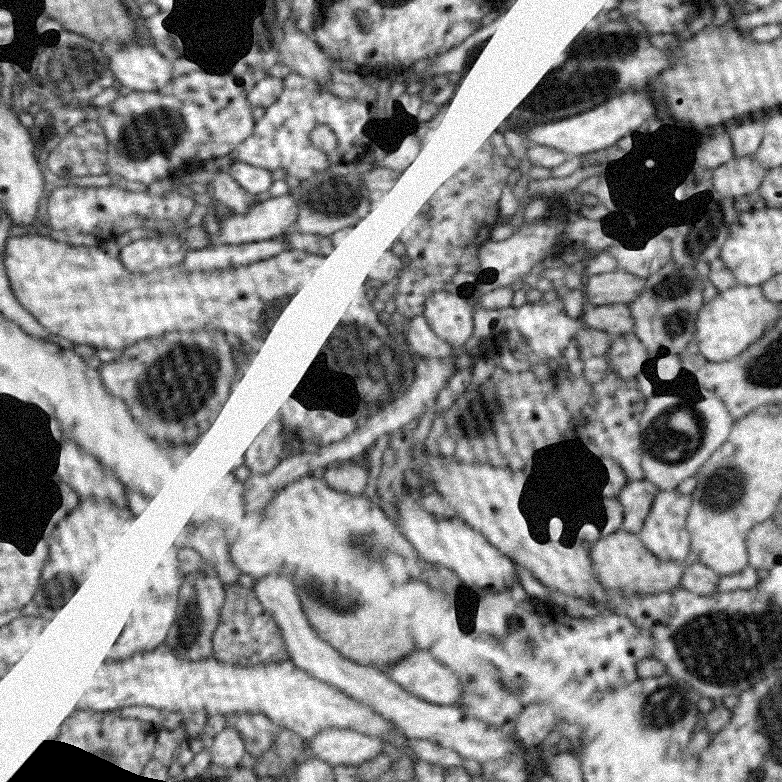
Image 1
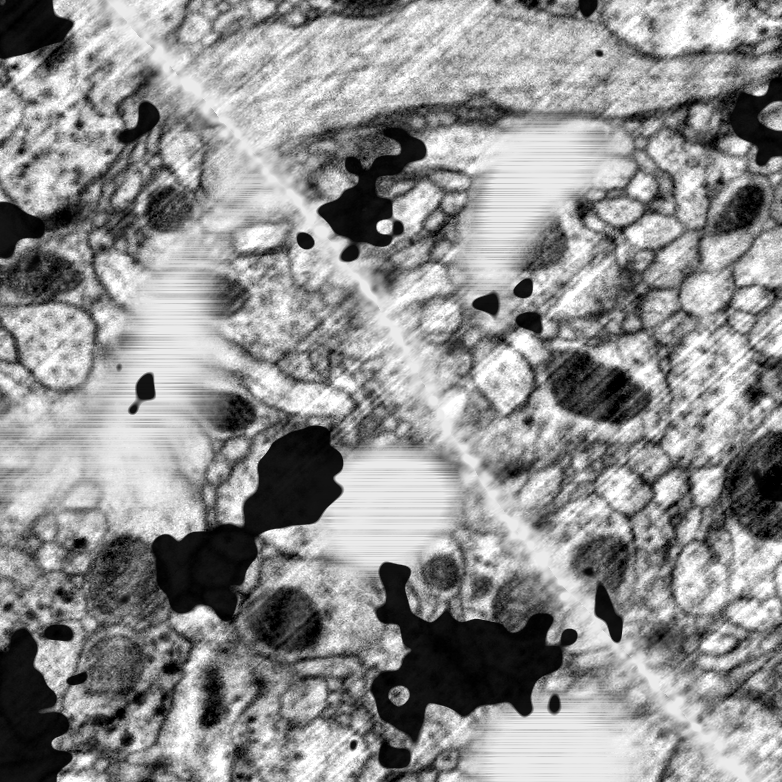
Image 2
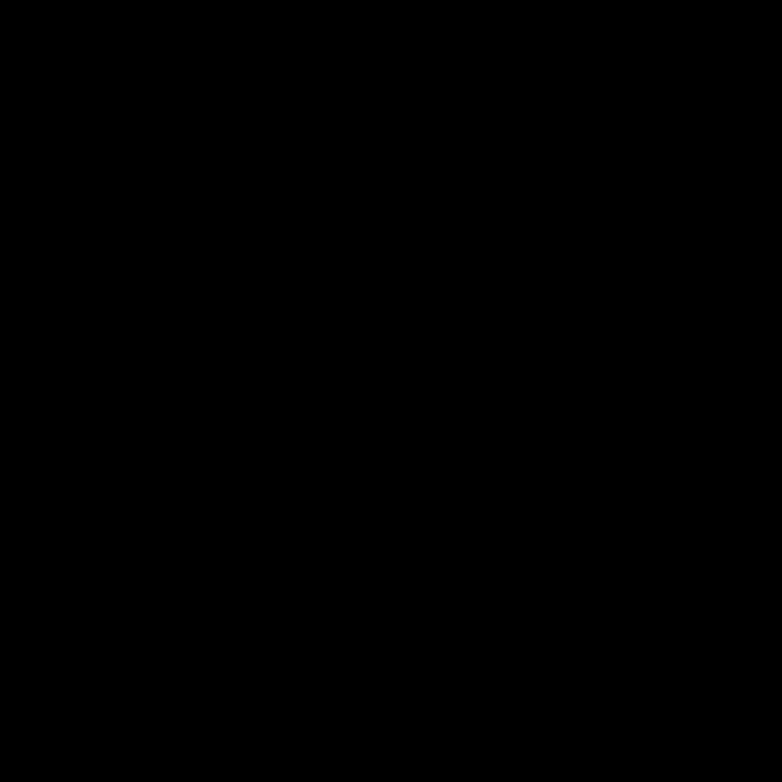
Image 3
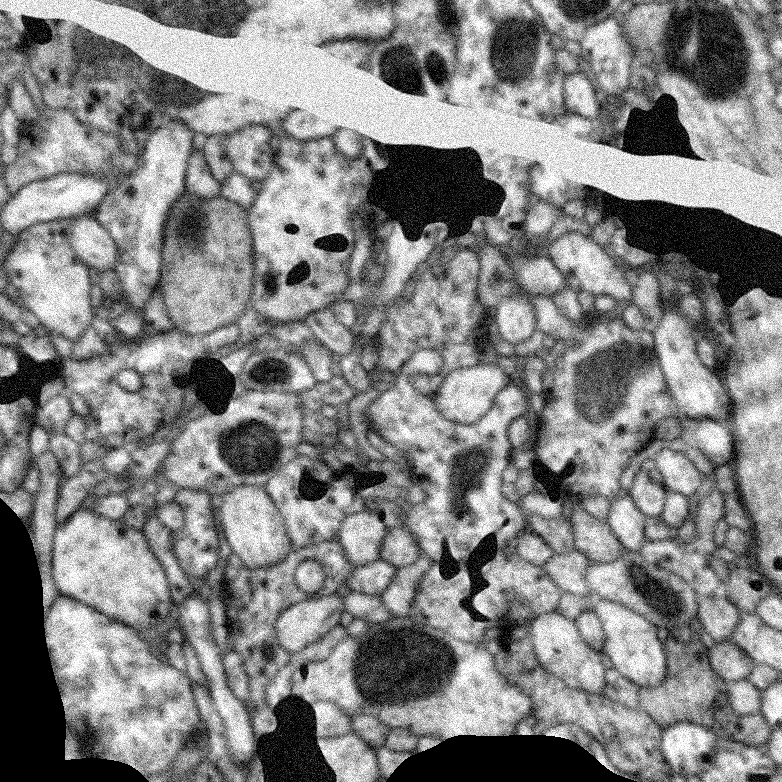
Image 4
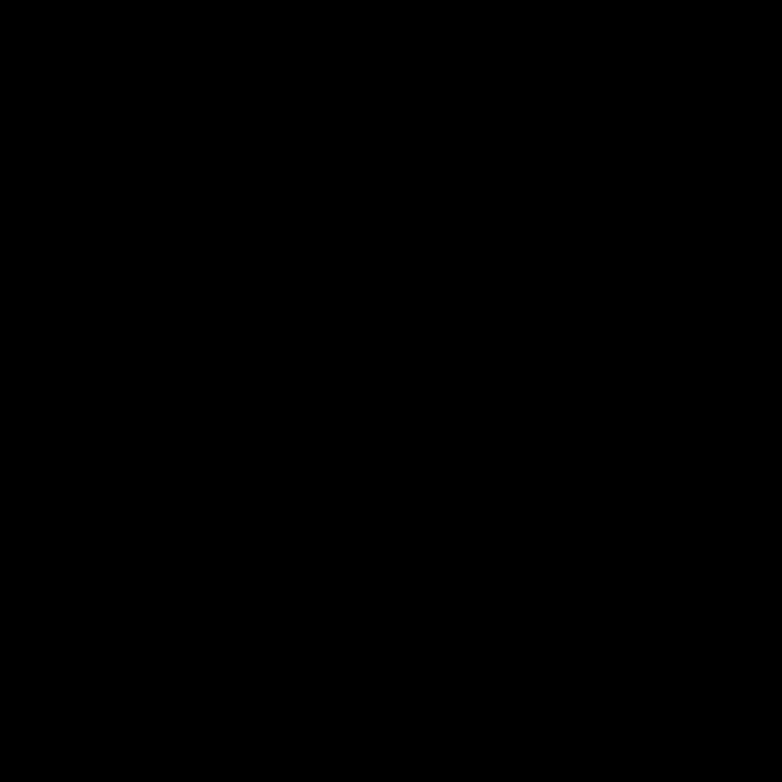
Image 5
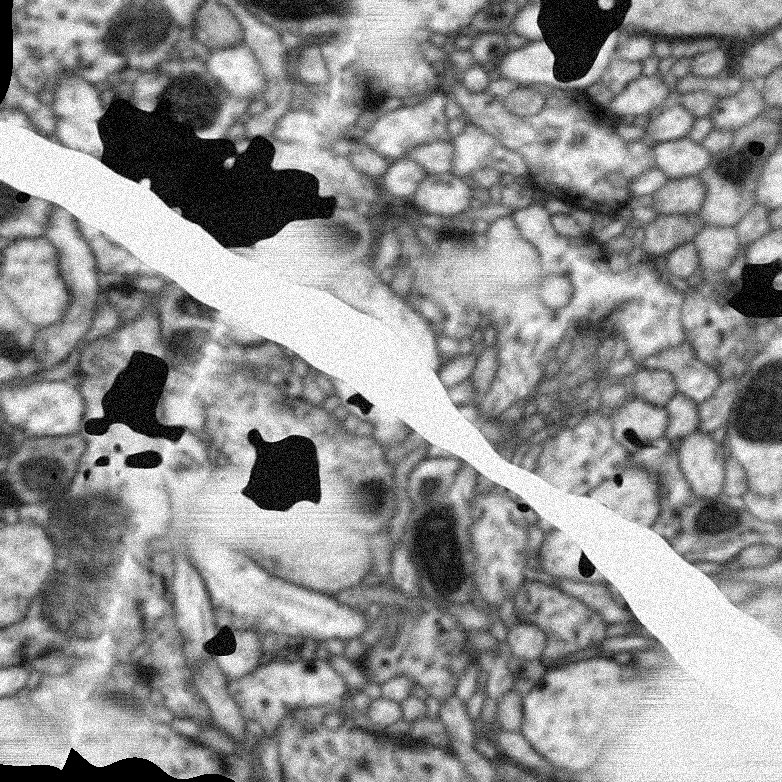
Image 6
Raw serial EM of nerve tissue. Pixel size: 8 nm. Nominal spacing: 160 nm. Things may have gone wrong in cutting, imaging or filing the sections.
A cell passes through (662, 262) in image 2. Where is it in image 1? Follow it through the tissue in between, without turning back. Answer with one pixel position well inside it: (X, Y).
(620, 287)

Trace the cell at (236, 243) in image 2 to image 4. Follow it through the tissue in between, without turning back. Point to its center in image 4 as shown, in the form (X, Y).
(578, 93)

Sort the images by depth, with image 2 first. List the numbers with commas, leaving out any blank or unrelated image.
2, 4, 6, 1

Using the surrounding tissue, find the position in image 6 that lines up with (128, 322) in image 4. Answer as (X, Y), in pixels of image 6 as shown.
(325, 626)

